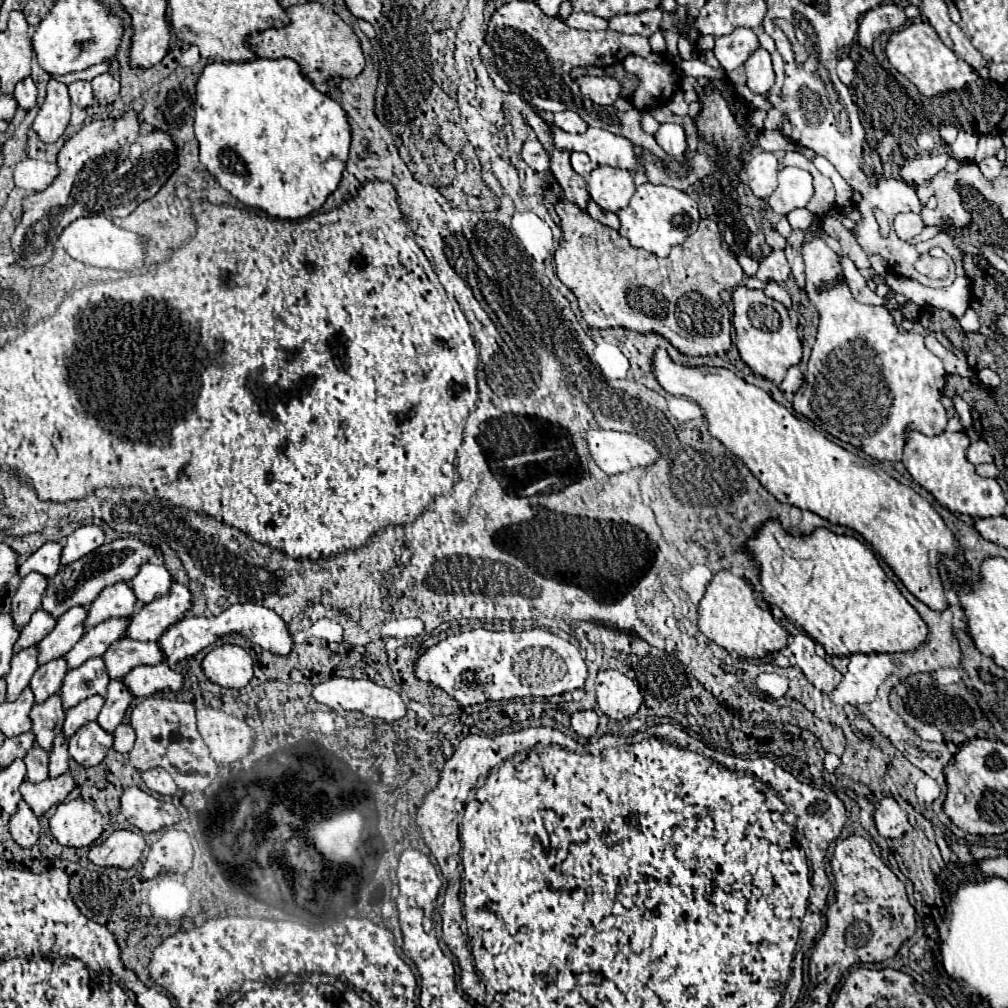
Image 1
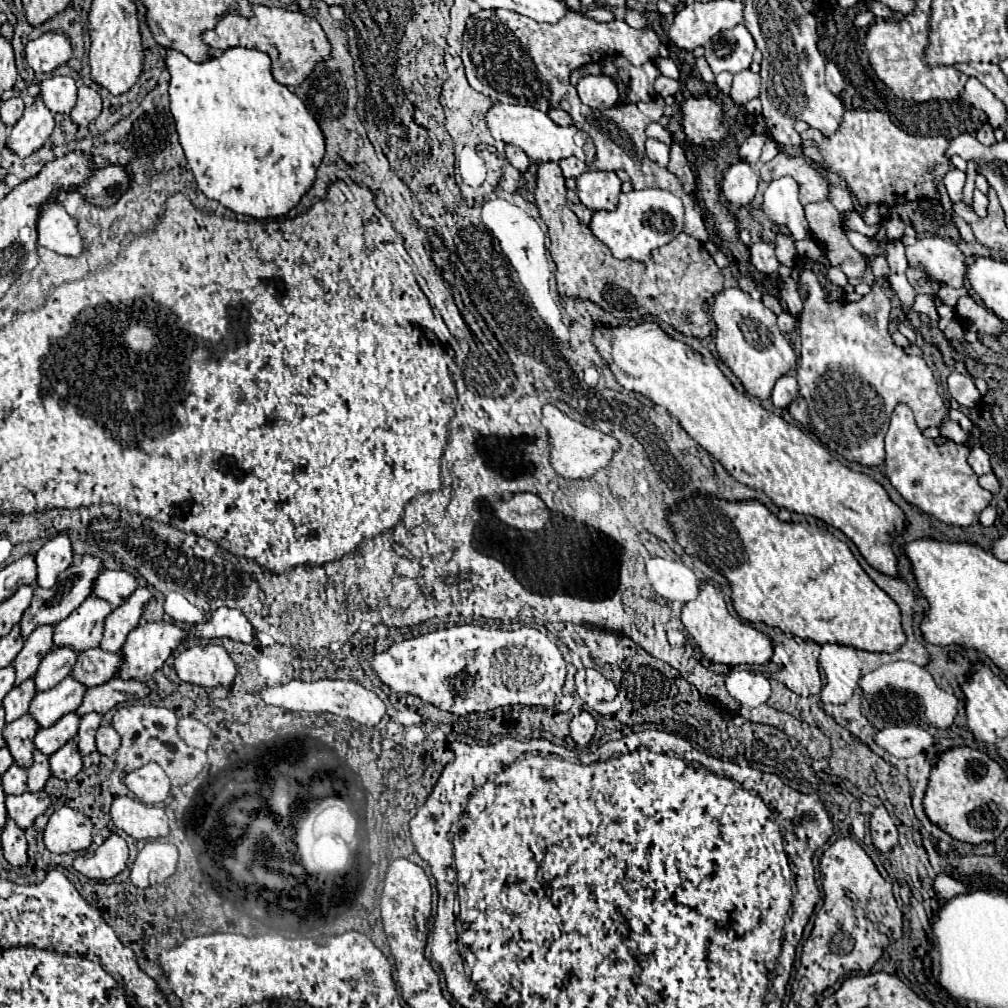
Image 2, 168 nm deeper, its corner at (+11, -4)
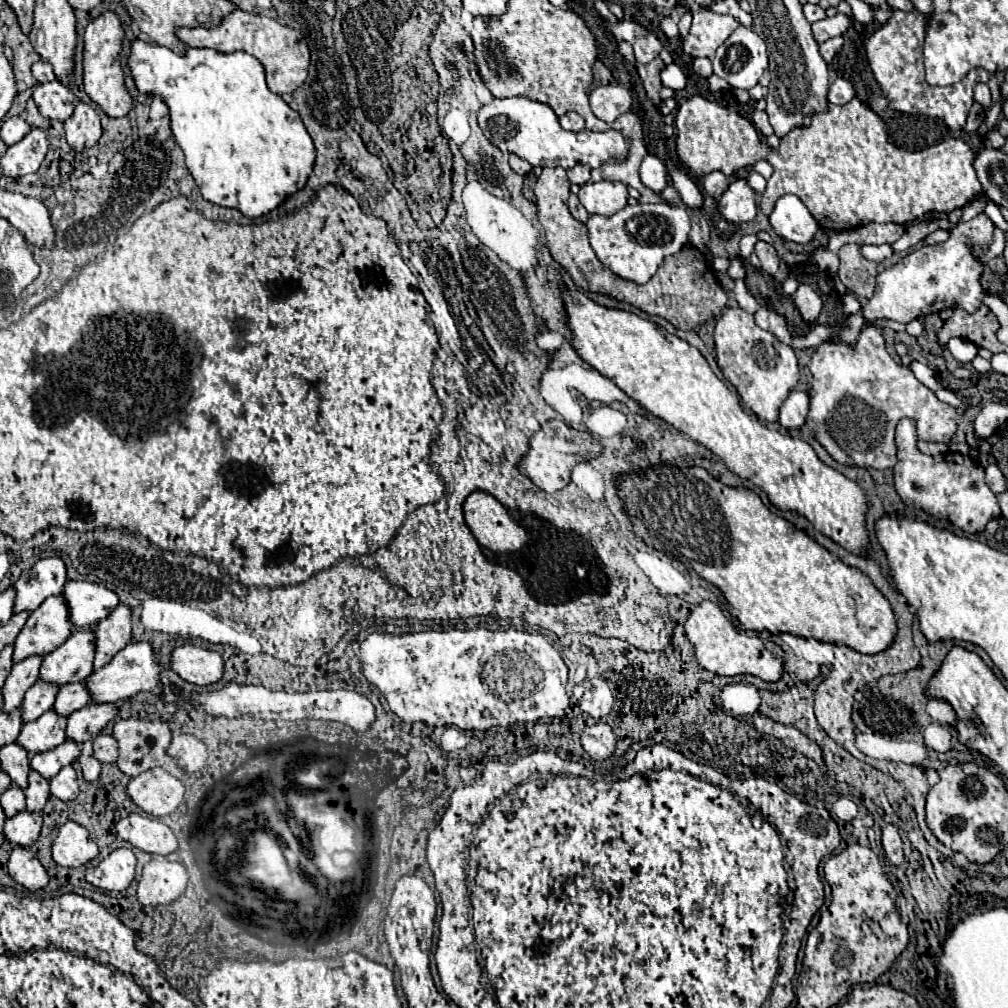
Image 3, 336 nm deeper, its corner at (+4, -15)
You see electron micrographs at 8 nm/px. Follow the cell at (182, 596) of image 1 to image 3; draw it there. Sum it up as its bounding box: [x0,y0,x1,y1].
[93,604,131,670]

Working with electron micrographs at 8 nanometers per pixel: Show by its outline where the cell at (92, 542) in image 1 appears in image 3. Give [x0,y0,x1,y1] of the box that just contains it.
[13,556,69,612]

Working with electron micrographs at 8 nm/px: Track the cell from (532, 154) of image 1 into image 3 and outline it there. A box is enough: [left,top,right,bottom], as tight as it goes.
[509,154,531,176]

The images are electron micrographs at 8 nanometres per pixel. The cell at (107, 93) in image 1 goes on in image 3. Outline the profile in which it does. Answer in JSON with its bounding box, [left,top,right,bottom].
[65,102,101,150]

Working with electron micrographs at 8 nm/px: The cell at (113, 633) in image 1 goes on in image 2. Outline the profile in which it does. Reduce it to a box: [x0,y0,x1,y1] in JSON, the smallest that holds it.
[32,647,78,693]

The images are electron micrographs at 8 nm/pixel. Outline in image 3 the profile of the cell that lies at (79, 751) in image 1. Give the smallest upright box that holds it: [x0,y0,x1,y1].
[51,764,79,802]

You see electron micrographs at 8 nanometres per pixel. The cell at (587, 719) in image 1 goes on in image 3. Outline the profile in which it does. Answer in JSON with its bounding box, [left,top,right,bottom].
[581,722,615,760]

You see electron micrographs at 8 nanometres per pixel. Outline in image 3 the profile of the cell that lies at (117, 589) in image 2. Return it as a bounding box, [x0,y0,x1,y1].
[61,582,121,628]

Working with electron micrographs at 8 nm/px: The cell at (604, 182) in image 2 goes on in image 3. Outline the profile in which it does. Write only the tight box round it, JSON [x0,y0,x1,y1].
[579,182,627,216]

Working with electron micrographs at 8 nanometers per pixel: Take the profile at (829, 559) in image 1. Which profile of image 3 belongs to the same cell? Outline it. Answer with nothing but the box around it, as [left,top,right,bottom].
[619,466,897,654]

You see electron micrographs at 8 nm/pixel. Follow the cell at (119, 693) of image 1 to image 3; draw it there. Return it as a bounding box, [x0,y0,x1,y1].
[79,740,101,782]

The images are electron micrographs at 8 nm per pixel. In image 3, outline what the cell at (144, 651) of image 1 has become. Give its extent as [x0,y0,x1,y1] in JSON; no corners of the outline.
[53,680,93,716]

